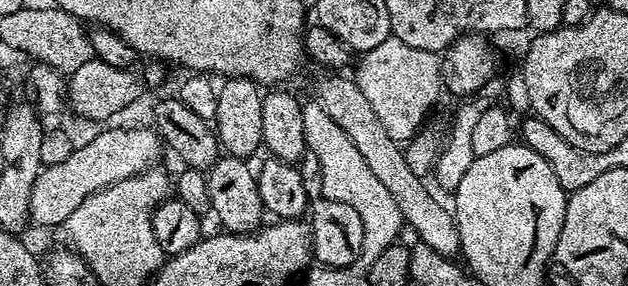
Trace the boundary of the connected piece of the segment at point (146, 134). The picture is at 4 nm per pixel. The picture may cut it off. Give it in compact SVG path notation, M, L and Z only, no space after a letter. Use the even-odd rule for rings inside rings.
M106 126L103 132L98 132L94 137L91 138L87 144L79 143L75 147L72 154L68 154L68 159L65 162L59 162L57 166L45 166L42 169L42 172L36 178L36 186L32 186L32 202L30 203L30 219L36 225L43 224L44 227L50 228L53 224L58 224L58 226L65 225L66 220L72 214L72 210L76 210L76 206L80 206L80 202L84 202L84 198L88 198L92 194L96 194L100 190L104 190L108 186L112 186L116 182L124 182L128 178L133 176L139 176L140 173L146 172L148 169L155 167L159 163L158 159L161 158L162 152L164 153L164 141L157 131L153 127L150 128L110 128L114 126Z

